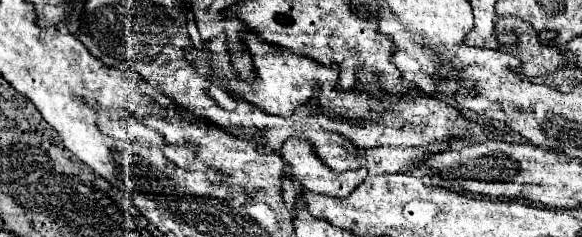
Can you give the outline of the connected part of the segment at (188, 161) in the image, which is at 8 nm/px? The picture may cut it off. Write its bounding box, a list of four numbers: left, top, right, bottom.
[160,142,206,170]

